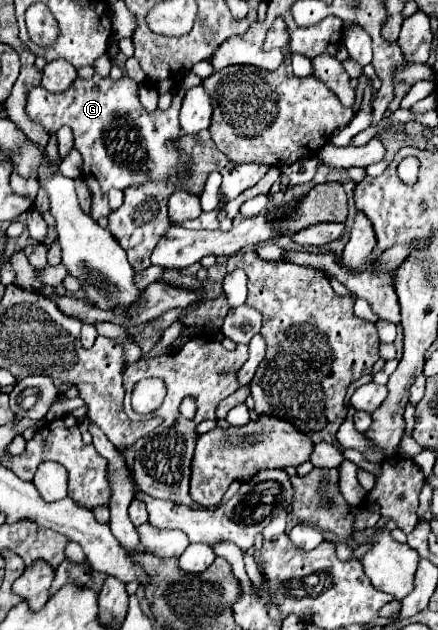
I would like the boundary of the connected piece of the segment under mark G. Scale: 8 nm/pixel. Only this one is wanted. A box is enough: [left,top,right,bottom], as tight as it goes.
[26,75,192,219]

